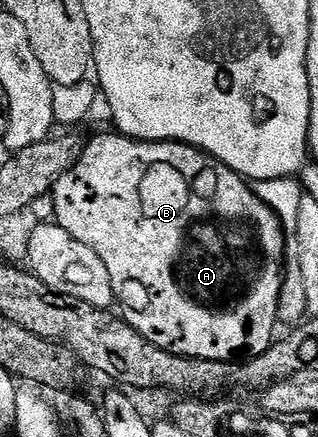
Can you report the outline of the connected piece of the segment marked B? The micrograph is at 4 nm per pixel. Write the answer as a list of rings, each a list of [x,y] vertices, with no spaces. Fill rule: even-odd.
[[[116,131],[93,136],[91,140],[85,144],[82,155],[76,160],[75,165],[62,175],[62,179],[58,179],[55,189],[50,194],[50,202],[52,201],[53,207],[56,208],[57,223],[80,244],[77,246],[94,251],[94,255],[98,255],[98,259],[102,259],[102,263],[106,263],[106,271],[110,271],[112,289],[116,292],[116,301],[128,308],[122,313],[128,325],[134,327],[134,331],[142,334],[147,341],[154,343],[154,347],[162,347],[162,351],[170,351],[174,355],[183,357],[197,357],[207,361],[232,361],[233,359],[257,357],[266,352],[277,336],[279,299],[283,289],[285,271],[284,229],[274,210],[258,197],[253,186],[239,173],[226,167],[219,159],[210,156],[204,150],[196,149],[193,145],[184,145],[180,141],[138,141]],[[184,229],[188,229],[188,233],[192,233],[192,237],[196,237],[196,229],[212,229],[212,237],[216,237],[216,229],[224,229],[224,233],[228,233],[228,257],[232,257],[232,273],[240,273],[240,277],[244,277],[244,281],[248,281],[248,293],[244,293],[244,297],[240,297],[240,301],[236,301],[236,305],[232,305],[232,313],[213,316],[208,314],[207,310],[200,309],[199,305],[188,301],[188,298],[181,296],[180,290],[177,289],[175,280],[172,278],[171,269],[176,252],[179,252],[180,238],[184,237]]]

